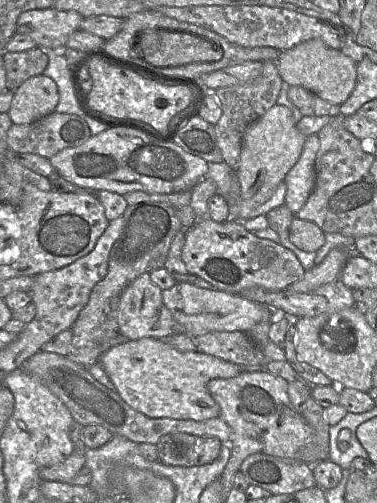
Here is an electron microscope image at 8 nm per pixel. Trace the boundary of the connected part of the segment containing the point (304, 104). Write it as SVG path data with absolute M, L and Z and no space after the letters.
M290 86L288 98L298 108L302 116L342 116L340 105L323 100L301 86Z

